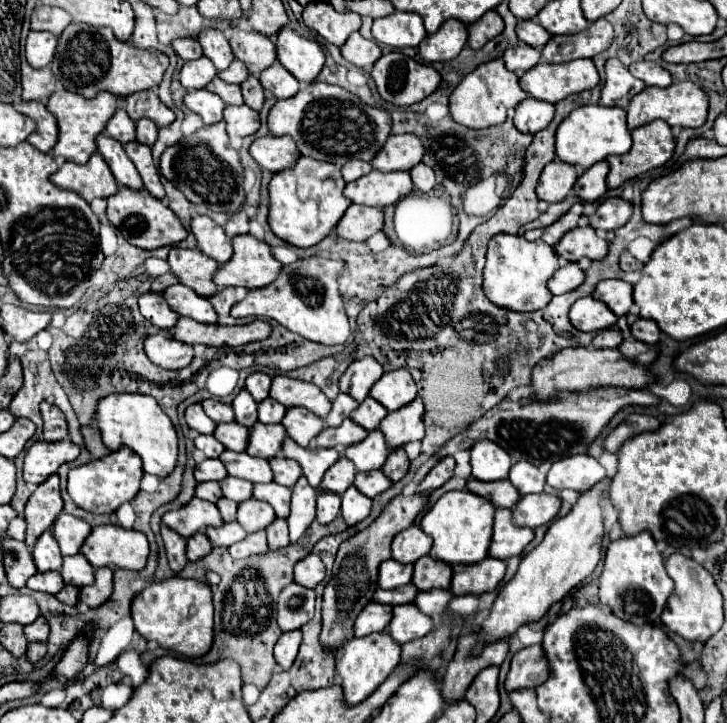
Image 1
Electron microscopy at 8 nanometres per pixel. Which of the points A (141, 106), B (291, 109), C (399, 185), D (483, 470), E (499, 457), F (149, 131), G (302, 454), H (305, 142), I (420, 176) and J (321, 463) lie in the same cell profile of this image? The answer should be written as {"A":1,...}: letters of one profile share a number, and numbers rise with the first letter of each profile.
{"A":1,"B":2,"C":3,"D":4,"E":4,"F":5,"G":6,"H":2,"I":7,"J":6}

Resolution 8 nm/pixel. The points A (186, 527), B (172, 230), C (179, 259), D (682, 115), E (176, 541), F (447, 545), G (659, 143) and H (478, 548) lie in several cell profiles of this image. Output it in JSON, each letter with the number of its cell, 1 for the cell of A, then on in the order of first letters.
{"A":1,"B":2,"C":3,"D":4,"E":5,"F":6,"G":7,"H":6}

